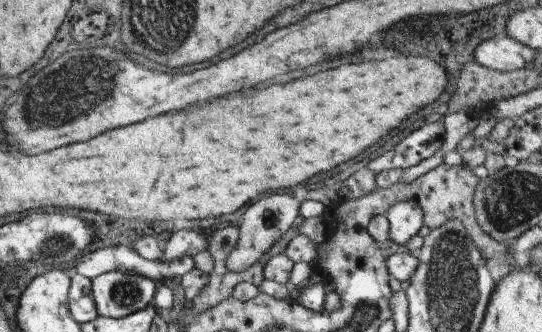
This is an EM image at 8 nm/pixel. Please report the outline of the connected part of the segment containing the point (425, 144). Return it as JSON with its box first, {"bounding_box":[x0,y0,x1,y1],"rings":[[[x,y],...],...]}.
{"bounding_box":[367,121,445,174],"rings":[[[443,121],[428,124],[415,130],[395,148],[385,152],[375,160],[371,160],[367,167],[378,174],[391,169],[402,170],[419,164],[421,160],[433,156],[441,148],[445,140]]]}

